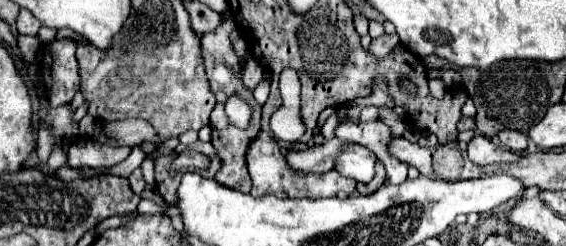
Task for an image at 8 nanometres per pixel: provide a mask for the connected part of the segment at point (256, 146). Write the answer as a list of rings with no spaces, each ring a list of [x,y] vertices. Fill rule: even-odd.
[[[259,132],[259,136],[251,142],[247,152],[247,164],[249,164],[249,174],[253,180],[253,188],[251,188],[253,196],[275,194],[279,198],[327,198],[327,196],[337,196],[339,192],[353,194],[357,184],[351,178],[339,176],[335,170],[329,170],[325,174],[315,174],[315,176],[295,176],[295,172],[285,168],[283,154],[269,132]]]

